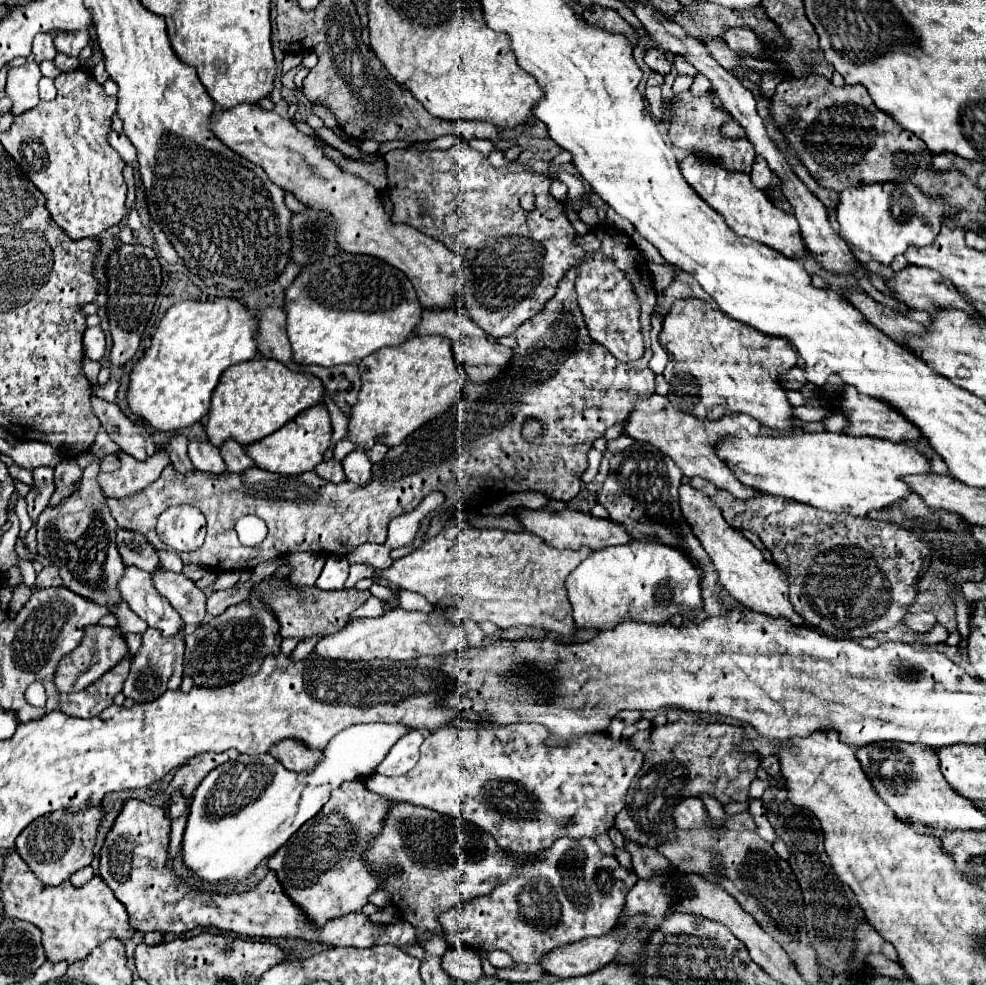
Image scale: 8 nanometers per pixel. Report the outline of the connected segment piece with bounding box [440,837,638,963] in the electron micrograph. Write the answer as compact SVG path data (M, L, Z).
M560 837L556 843L534 857L534 861L526 863L522 871L512 879L502 879L496 883L494 891L488 895L480 895L468 903L458 903L450 911L440 915L440 925L448 937L448 945L464 947L464 949L502 949L516 963L538 963L542 955L552 951L554 947L582 941L586 937L606 935L614 929L616 919L624 909L626 893L638 881L632 869L622 867L614 855L606 855L598 849L594 839L570 839Z

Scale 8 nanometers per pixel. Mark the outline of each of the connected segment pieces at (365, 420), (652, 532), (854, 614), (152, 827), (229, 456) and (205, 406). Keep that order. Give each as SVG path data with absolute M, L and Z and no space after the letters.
M440 335L408 337L398 347L384 347L364 357L358 369L362 385L348 421L348 439L358 449L370 449L378 439L388 447L400 445L426 421L444 413L466 383L464 369L454 361L452 345Z
M636 441L628 449L612 455L608 477L604 479L602 489L596 493L596 501L602 507L606 507L610 519L620 523L628 531L628 535L660 539L662 543L688 551L688 555L692 559L702 563L706 567L704 581L702 581L704 611L708 615L718 615L718 609L732 609L738 603L716 581L712 561L708 559L700 541L694 537L690 525L686 523L684 515L680 513L680 503L678 503L680 479L682 479L682 471L678 469L678 465L672 459L668 459L668 455L664 455L658 447L652 447L650 443Z
M694 477L692 487L706 493L720 509L730 527L740 527L756 533L764 547L774 555L774 563L788 575L790 601L806 623L836 639L864 639L880 631L892 629L902 621L910 603L918 593L918 579L930 567L928 545L922 539L892 521L856 519L854 515L832 515L804 503L794 503L774 495L756 495L748 501L736 501L728 491L720 491L708 479Z
M138 799L126 801L112 831L108 833L100 849L100 877L112 889L114 897L126 907L130 925L136 931L148 933L186 933L196 927L216 927L220 931L232 931L240 937L302 937L308 941L328 943L332 947L372 947L372 945L406 945L422 943L416 929L410 923L376 925L362 913L348 913L344 919L334 919L316 929L306 921L304 913L288 899L270 871L254 889L244 893L212 893L194 891L194 887L182 883L182 879L168 865L170 847L170 817L164 809L148 805Z
M232 439L222 445L220 453L222 453L222 457L224 457L230 473L244 473L246 469L254 467L254 461L244 453L244 447L240 443L232 441Z
M218 297L214 301L178 301L166 311L156 333L152 335L150 347L130 371L130 383L126 391L130 411L160 433L174 433L202 421L210 409L210 397L214 387L218 385L222 371L256 355L256 329L258 321L254 319L254 315L234 299Z

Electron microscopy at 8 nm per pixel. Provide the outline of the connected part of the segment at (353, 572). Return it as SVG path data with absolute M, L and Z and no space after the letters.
M350 565L350 579L346 581L346 589L354 587L358 579L372 579L374 583L380 583L380 579L376 579L376 571L368 565Z

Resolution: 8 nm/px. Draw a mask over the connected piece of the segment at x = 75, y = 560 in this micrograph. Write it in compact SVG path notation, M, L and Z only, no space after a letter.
M92 451L94 461L86 467L80 487L64 499L58 507L46 507L44 513L38 517L36 529L38 529L38 553L48 557L58 569L60 577L64 581L64 587L74 591L76 595L84 599L92 599L92 603L100 603L106 607L112 607L112 615L118 619L118 631L120 635L126 633L144 633L148 629L148 623L144 623L122 599L118 591L120 575L124 575L124 563L120 559L120 553L116 549L116 521L112 519L106 497L102 495L96 475L100 469L100 459L104 457L98 451Z

